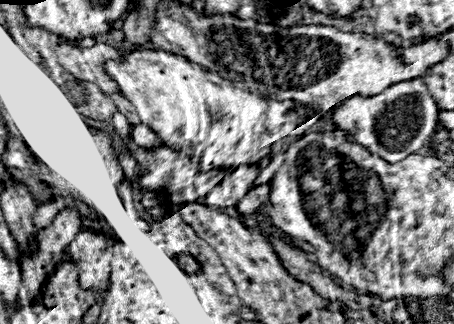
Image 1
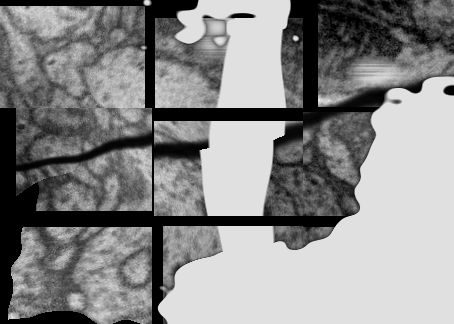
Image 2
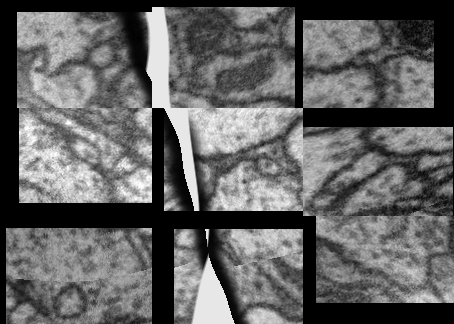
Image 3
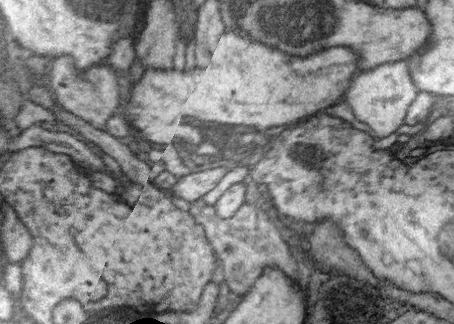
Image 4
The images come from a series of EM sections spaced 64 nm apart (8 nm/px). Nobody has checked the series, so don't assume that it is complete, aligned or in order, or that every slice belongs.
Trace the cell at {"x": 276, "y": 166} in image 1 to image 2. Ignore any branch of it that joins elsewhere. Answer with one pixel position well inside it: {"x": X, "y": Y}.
{"x": 307, "y": 137}

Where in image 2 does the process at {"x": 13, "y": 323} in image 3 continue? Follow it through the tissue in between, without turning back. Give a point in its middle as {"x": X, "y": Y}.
{"x": 75, "y": 298}

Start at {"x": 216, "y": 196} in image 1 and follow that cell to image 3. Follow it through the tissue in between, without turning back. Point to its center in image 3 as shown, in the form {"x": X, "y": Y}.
{"x": 146, "y": 187}

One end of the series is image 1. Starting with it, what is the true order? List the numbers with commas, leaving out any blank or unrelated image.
1, 2, 4, 3

